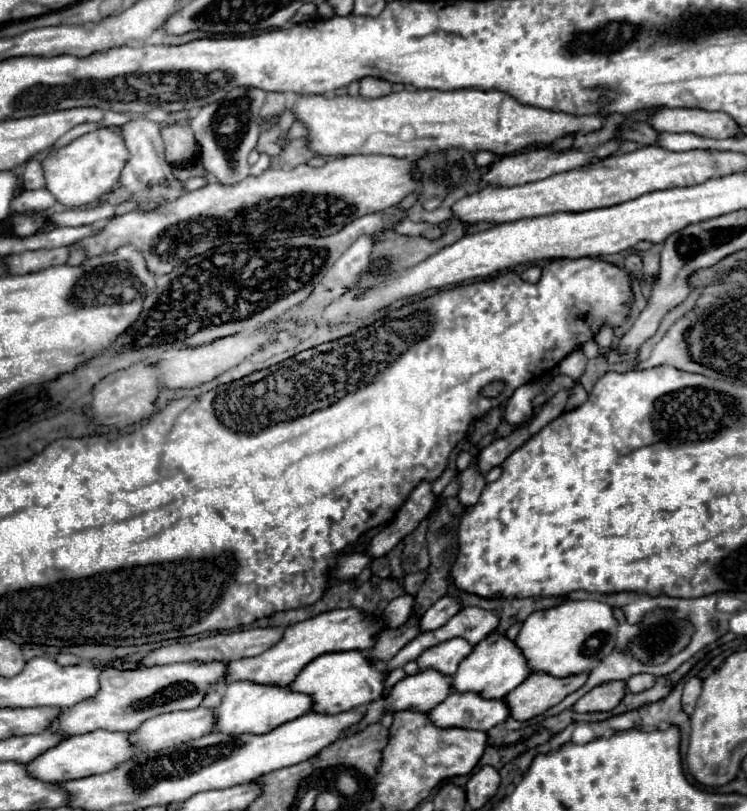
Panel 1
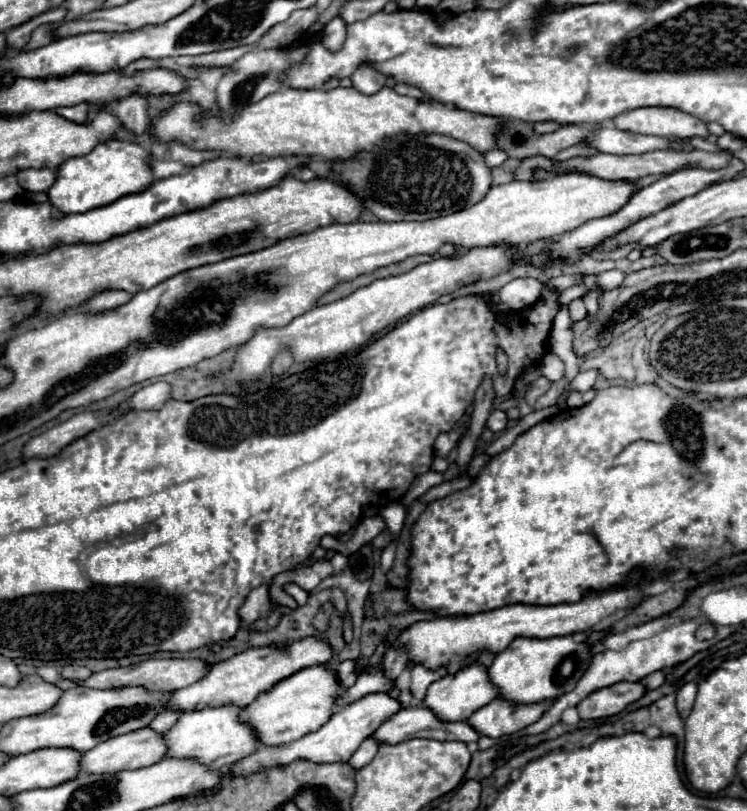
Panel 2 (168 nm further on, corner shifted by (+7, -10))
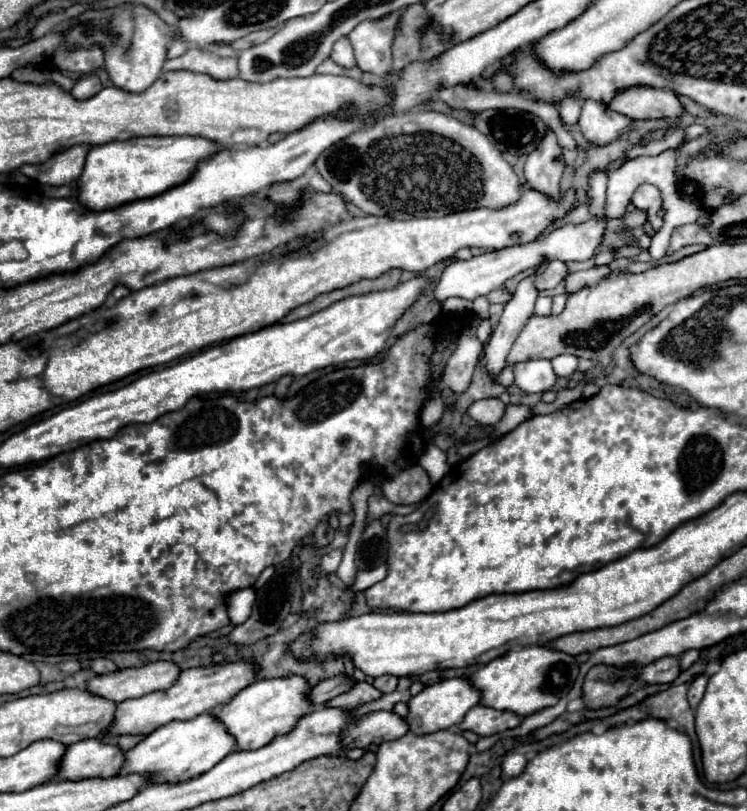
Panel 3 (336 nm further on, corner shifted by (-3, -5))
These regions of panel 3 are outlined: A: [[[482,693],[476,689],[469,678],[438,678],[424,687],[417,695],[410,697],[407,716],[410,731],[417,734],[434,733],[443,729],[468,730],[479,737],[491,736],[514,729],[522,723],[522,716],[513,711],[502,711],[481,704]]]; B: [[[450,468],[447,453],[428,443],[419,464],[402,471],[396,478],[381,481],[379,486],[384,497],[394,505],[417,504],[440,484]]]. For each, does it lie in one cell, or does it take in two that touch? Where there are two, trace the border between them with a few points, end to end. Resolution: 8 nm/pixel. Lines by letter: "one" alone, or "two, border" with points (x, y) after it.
A: two, border (480, 704), (476, 704), (463, 717), (457, 726), (458, 728)
B: two, border (418, 465), (426, 471), (429, 480), (434, 486)

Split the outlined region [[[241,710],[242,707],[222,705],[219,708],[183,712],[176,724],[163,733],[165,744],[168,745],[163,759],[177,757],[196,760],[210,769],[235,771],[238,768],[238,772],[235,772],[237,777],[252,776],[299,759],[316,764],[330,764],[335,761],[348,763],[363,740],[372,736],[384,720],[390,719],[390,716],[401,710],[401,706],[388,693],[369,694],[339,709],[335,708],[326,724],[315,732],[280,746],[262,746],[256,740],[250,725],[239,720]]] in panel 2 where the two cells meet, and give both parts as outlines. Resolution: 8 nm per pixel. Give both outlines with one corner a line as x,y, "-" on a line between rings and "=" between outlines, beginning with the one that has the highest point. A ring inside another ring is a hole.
388,693
369,694
355,700
351,704
335,708
332,716
326,724
322,725
315,732
310,732
290,744
280,746
261,746
258,751
252,752
249,756
244,756
238,762
229,766
230,771
235,771
237,777
252,776
258,772
270,770
272,768
286,766
294,760
308,760
316,764
330,764
335,761
348,763
348,760
356,752
356,749
362,744
363,740
372,736
374,731
384,720
390,719
390,716
401,710
397,699
391,698
=
222,705
219,708
203,708
183,712
176,724
163,733
168,745
166,757
177,757
199,761
210,769
227,769
229,766
258,751
262,744
256,740
254,731
248,724
239,720
242,707

